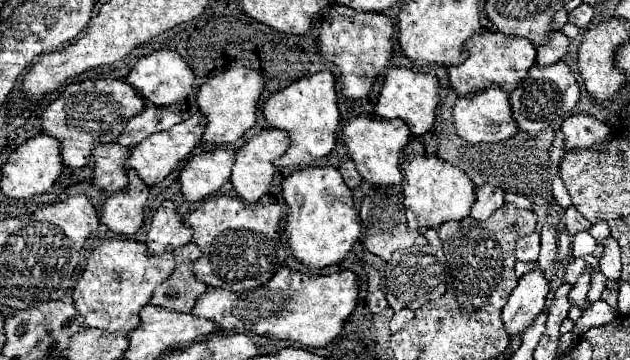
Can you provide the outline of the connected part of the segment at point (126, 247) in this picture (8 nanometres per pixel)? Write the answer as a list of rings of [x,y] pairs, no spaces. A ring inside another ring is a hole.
[[[107,239],[97,249],[93,249],[87,267],[73,289],[75,309],[83,315],[83,327],[97,327],[109,333],[129,333],[139,323],[139,311],[145,307],[153,295],[153,289],[161,285],[169,271],[173,271],[173,251],[165,251],[161,255],[149,255],[145,251],[145,243],[131,239]]]

